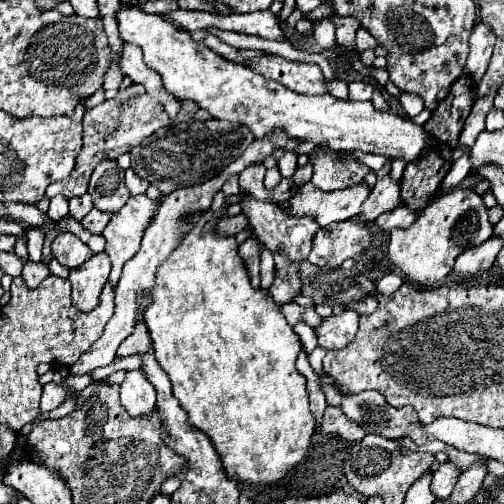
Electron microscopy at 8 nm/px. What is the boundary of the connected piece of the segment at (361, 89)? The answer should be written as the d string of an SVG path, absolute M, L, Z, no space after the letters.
M352 81L348 83L348 91L350 91L350 101L368 101L372 97L372 83Z

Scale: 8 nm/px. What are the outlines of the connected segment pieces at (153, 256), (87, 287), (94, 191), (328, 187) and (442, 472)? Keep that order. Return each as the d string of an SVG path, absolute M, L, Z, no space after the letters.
M274 137L274 141L252 141L246 151L234 161L230 163L220 175L208 179L206 183L200 183L200 185L192 185L192 187L184 187L184 189L176 189L168 195L162 197L162 203L160 203L160 209L156 213L156 217L152 219L152 223L146 227L144 231L144 237L142 237L142 247L140 251L130 259L126 261L124 265L124 271L122 271L122 277L118 281L118 289L116 289L116 311L112 315L112 319L106 323L104 327L104 333L100 335L100 339L90 347L90 351L86 351L72 367L70 367L70 373L76 373L76 375L84 375L84 373L90 373L92 369L96 367L104 367L108 363L114 361L116 357L116 349L118 345L134 331L134 325L138 323L138 319L144 315L144 311L148 309L150 301L152 301L152 291L154 291L154 279L156 279L156 269L162 265L162 261L180 245L180 241L194 229L194 223L188 221L188 217L194 217L194 215L204 215L208 209L210 209L210 203L212 203L212 195L216 191L220 191L220 187L224 185L224 181L230 177L230 175L238 175L244 167L248 167L250 163L262 163L264 157L268 157L276 147L280 149L294 149L298 145L298 141L290 141L290 137Z
M106 253L92 255L90 261L82 263L80 267L70 269L70 283L72 283L72 305L82 313L90 313L98 307L100 293L104 283L110 275L110 259Z
M104 159L104 161L98 163L98 167L94 169L94 173L90 177L88 193L92 195L94 207L100 209L100 211L118 211L120 207L124 207L130 193L128 193L126 185L124 185L124 169L118 165L116 159Z
M316 147L308 153L308 163L312 165L312 183L320 191L336 191L336 189L348 189L364 181L372 169L368 169L364 163L354 159L348 151L340 153L340 157L330 157L326 151Z
M444 463L440 465L438 471L434 471L432 475L432 485L430 485L430 491L436 499L448 499L450 493L452 493L452 487L454 487L454 481L458 479L458 469L454 469L450 463Z

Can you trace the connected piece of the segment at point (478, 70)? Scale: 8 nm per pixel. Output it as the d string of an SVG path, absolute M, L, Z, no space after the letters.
M478 21L472 29L472 35L470 35L470 53L468 53L468 61L464 67L464 71L470 73L476 83L486 73L486 67L492 57L494 41L496 41L494 31L488 29L488 25L484 21Z

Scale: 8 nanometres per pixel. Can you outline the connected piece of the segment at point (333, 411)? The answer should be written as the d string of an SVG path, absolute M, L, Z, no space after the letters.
M330 405L324 411L320 431L340 435L340 437L344 437L348 441L358 441L358 439L362 439L366 435L362 427L358 427L354 421L348 421L346 415L342 415L338 407L330 407Z

